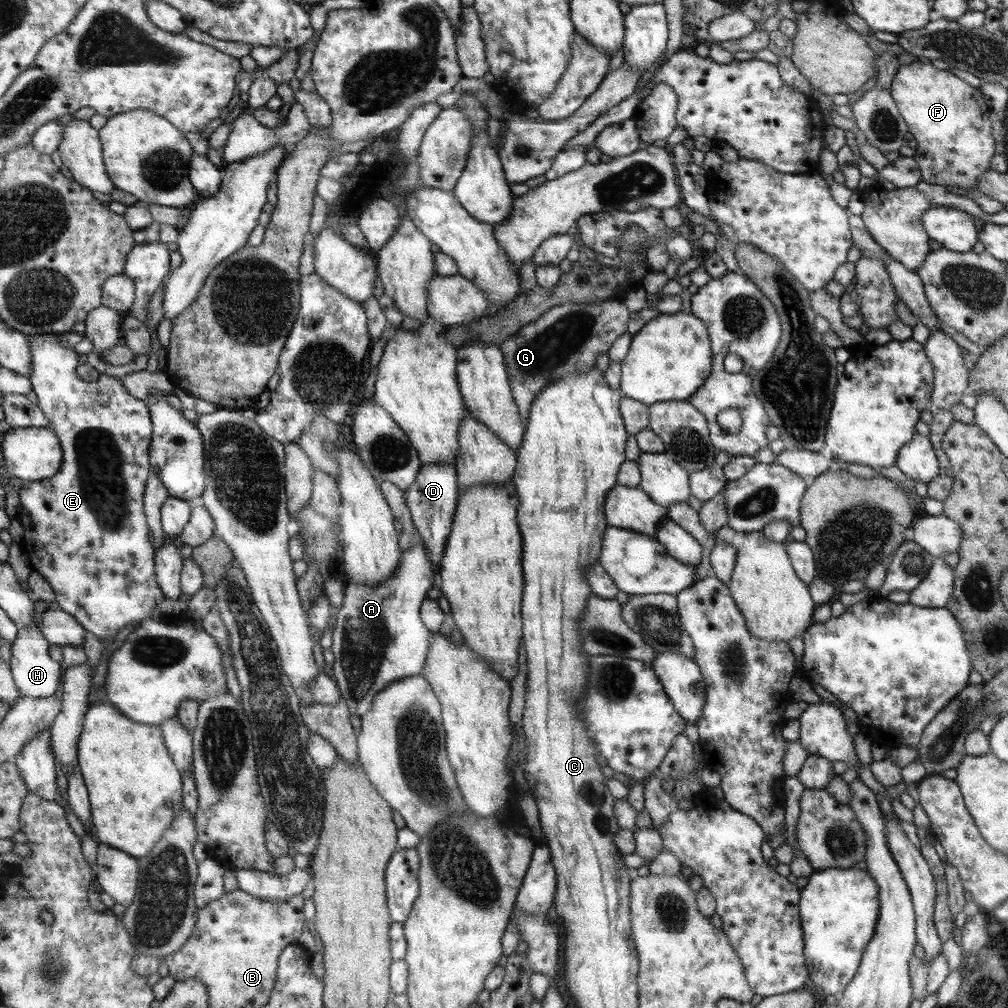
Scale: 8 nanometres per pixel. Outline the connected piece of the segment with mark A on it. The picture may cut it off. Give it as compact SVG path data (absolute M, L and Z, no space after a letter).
M417 531L409 548L401 552L397 569L386 580L372 588L363 582L343 583L343 601L336 614L330 646L335 657L331 670L340 698L360 720L381 689L424 670L430 633L421 620L420 606L433 583L434 572Z

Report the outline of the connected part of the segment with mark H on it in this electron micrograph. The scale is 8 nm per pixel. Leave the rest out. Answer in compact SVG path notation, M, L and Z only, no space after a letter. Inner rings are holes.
M39 627L21 629L21 631L17 632L17 637L12 646L10 666L22 696L47 698L57 695L65 668L61 662L52 658L51 646L53 645L45 638L43 631Z

